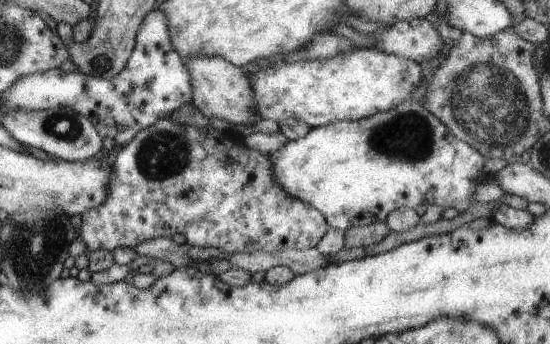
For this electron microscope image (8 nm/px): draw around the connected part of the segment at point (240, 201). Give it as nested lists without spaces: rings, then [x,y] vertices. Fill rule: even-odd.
[[[167,118],[159,119],[153,125],[141,129],[125,146],[120,149],[115,157],[115,161],[111,165],[109,171],[109,179],[107,179],[107,191],[105,191],[105,201],[89,211],[85,211],[81,215],[81,225],[79,227],[79,237],[86,246],[86,251],[95,250],[113,251],[117,248],[128,247],[133,250],[137,243],[148,241],[155,237],[171,238],[175,233],[182,233],[187,238],[187,243],[193,247],[209,247],[219,249],[222,253],[249,253],[249,251],[261,251],[265,253],[277,253],[285,250],[303,250],[314,247],[323,235],[327,232],[327,225],[323,215],[320,215],[313,207],[301,203],[299,199],[291,199],[289,195],[285,195],[281,191],[281,187],[277,187],[273,183],[273,173],[271,173],[271,161],[267,154],[259,151],[251,151],[247,147],[243,147],[240,137],[233,136],[228,133],[217,131],[213,126],[209,129],[197,129],[197,127],[187,127],[187,125],[179,125],[173,123]]]

